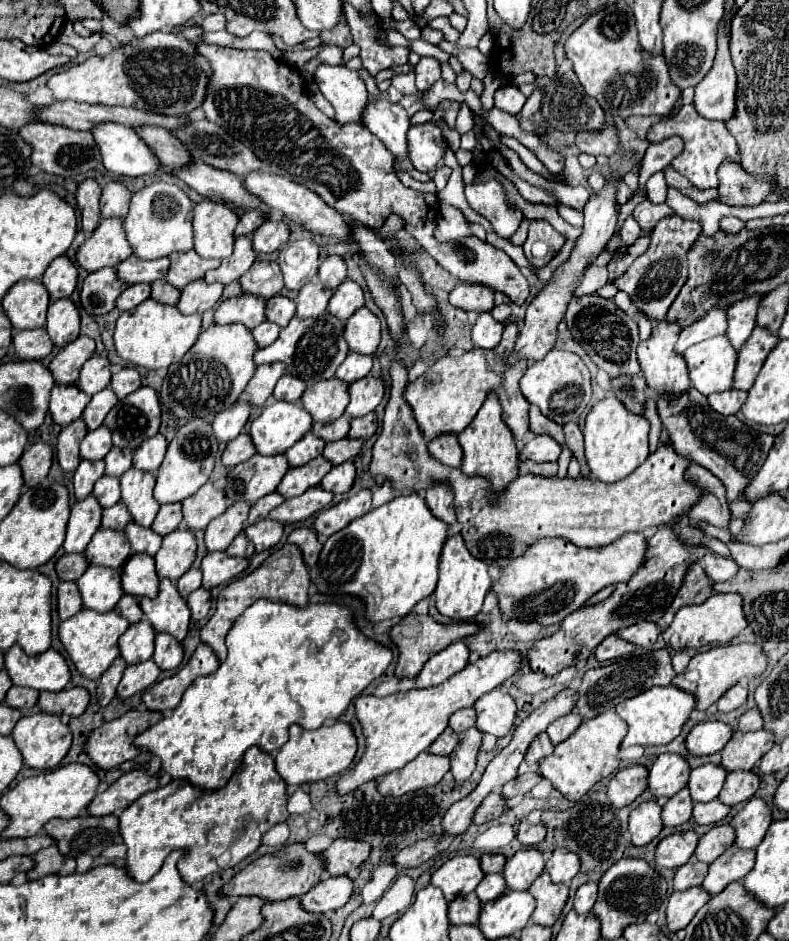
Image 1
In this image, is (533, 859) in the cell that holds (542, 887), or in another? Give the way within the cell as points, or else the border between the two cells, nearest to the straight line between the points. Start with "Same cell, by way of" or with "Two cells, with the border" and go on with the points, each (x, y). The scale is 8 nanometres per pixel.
Two cells, with the border (528, 890), (531, 887), (531, 884), (544, 871)

